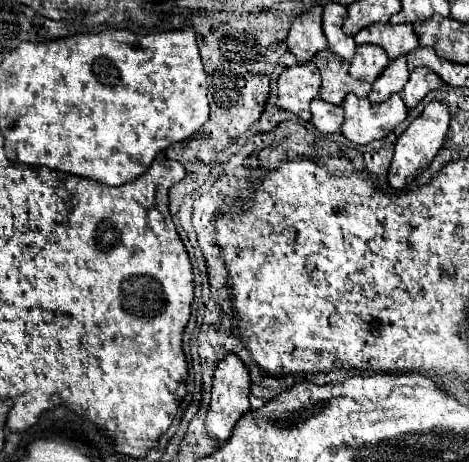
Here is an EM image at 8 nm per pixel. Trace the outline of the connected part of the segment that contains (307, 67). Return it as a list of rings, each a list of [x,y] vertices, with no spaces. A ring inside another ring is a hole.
[[[314,62],[284,68],[278,78],[278,108],[294,112],[302,120],[310,120],[310,102],[320,90],[320,70]]]

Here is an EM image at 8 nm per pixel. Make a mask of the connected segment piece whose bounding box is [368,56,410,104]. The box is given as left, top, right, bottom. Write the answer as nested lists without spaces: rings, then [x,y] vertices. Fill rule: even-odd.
[[[406,56],[396,58],[394,62],[388,64],[388,68],[372,84],[372,92],[370,92],[368,100],[374,104],[384,102],[390,94],[400,92],[404,88],[404,84],[408,82],[408,78],[410,78],[410,72],[406,66]]]

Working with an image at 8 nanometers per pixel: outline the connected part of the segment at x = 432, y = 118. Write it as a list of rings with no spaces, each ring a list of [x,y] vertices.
[[[430,102],[424,108],[424,112],[416,120],[412,120],[412,124],[406,128],[406,132],[398,138],[398,142],[394,146],[392,166],[388,170],[388,184],[392,188],[402,190],[408,184],[408,180],[414,180],[420,172],[424,172],[432,164],[434,156],[438,154],[438,150],[444,144],[444,138],[448,132],[448,122],[450,122],[450,112],[440,102]]]

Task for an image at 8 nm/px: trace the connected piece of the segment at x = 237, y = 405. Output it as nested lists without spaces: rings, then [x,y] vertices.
[[[228,354],[216,366],[214,386],[212,386],[212,402],[210,402],[210,410],[206,414],[206,430],[208,430],[208,434],[214,440],[226,442],[230,438],[234,424],[250,410],[248,396],[250,396],[250,374],[248,374],[248,368],[244,366],[244,362],[236,354]]]

